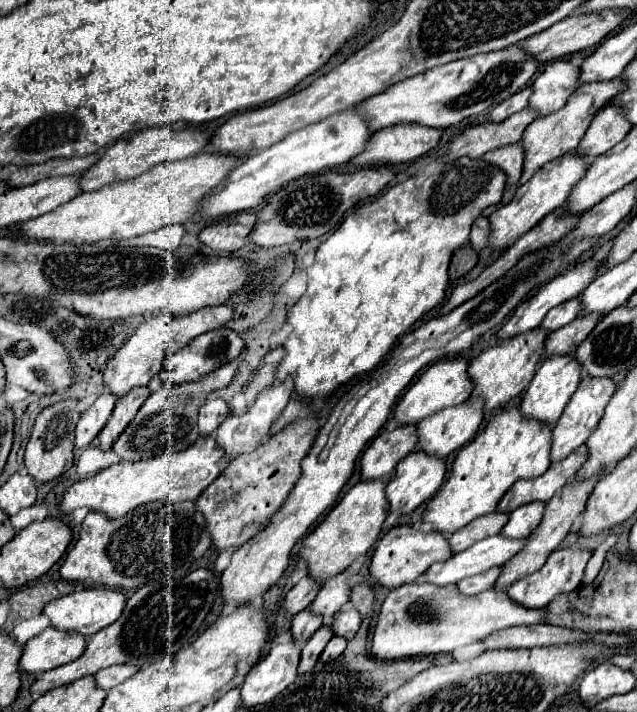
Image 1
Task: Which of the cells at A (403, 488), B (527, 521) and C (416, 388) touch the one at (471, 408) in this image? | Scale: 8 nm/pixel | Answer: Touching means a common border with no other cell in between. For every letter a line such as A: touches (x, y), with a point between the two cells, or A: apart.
A: touches (430, 455)
B: apart
C: touches (443, 409)

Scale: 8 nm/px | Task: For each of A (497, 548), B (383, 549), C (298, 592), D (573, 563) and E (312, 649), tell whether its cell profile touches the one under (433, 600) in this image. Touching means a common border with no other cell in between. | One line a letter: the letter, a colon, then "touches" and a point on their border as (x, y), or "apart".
A: touches (436, 584)
B: touches (404, 583)
C: apart
D: touches (521, 605)
E: apart

